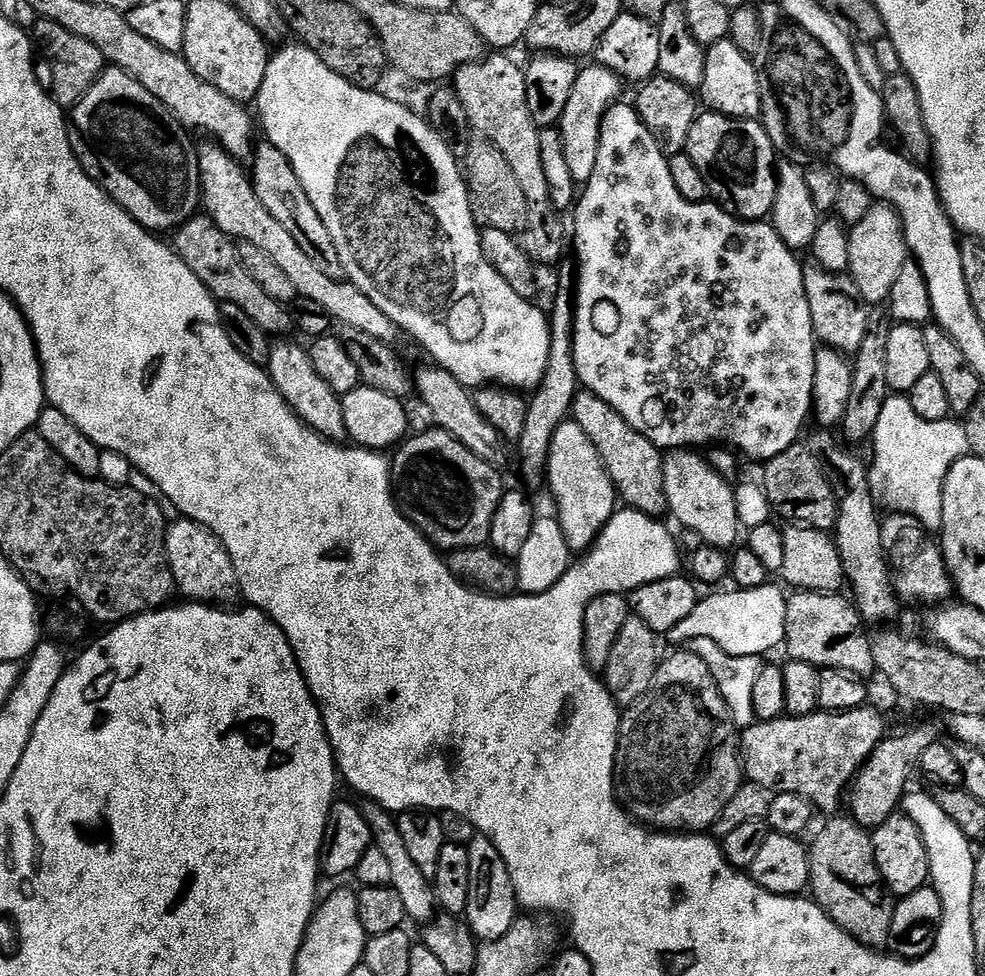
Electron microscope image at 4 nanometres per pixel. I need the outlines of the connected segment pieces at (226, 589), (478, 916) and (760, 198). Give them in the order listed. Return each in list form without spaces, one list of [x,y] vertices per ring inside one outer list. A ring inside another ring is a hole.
[[[187,518],[171,521],[168,524],[168,533],[166,534],[166,558],[172,571],[172,577],[176,583],[177,593],[185,601],[198,604],[211,604],[213,606],[228,606],[232,599],[240,596],[240,583],[238,574],[234,570],[234,562],[219,540],[205,524],[199,524]]]
[[[483,834],[473,835],[466,847],[470,854],[470,902],[466,902],[464,916],[473,936],[477,941],[487,942],[502,938],[510,926],[518,919],[518,905],[514,882],[510,878],[510,870],[506,870],[506,862],[502,862],[502,854],[498,854],[498,846],[490,842]]]
[[[701,111],[694,126],[690,126],[686,151],[694,166],[702,170],[702,178],[706,178],[709,197],[725,212],[749,222],[771,217],[778,153],[759,119],[735,120],[717,112]]]

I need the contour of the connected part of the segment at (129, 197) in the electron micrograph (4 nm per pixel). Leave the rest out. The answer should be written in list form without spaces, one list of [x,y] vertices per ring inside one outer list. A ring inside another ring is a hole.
[[[105,67],[104,73],[94,82],[94,86],[90,86],[88,93],[79,100],[75,108],[71,109],[70,119],[68,120],[68,137],[72,143],[74,154],[82,166],[82,170],[99,188],[104,189],[104,193],[115,204],[122,206],[122,210],[126,210],[126,214],[130,214],[130,218],[134,218],[141,226],[148,229],[149,232],[164,234],[160,232],[169,231],[168,233],[171,233],[173,230],[181,228],[187,220],[192,219],[193,216],[201,211],[202,201],[200,199],[198,152],[194,144],[192,148],[193,137],[172,117],[172,112],[166,110],[166,106],[162,106],[162,102],[158,102],[158,98],[154,98],[154,94],[150,94],[150,90],[146,90],[146,86],[142,86],[142,82],[130,78],[130,74],[126,74],[121,68]]]

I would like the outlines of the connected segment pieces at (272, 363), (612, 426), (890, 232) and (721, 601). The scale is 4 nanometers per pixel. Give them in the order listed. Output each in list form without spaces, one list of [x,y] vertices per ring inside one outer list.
[[[288,342],[273,343],[272,353],[266,365],[268,377],[274,382],[278,394],[282,394],[290,410],[307,428],[333,442],[347,441],[348,431],[346,414],[342,414],[342,397],[334,394],[334,390],[330,390],[326,382],[322,382],[318,370],[314,370],[314,362],[310,362],[310,354],[303,343],[284,343]]]
[[[577,391],[576,401],[572,403],[571,419],[582,426],[586,438],[594,442],[594,450],[598,450],[604,469],[610,474],[617,497],[623,503],[625,500],[629,509],[645,512],[648,516],[663,517],[668,512],[664,485],[665,453],[654,442],[650,442],[650,438],[638,434],[638,430],[634,430],[634,426],[630,426],[630,422],[626,422],[618,410],[614,410],[614,406],[602,402],[602,398],[593,392]]]
[[[873,203],[866,218],[862,218],[862,222],[851,225],[848,241],[850,242],[848,272],[858,286],[859,296],[869,306],[883,305],[894,287],[894,282],[898,279],[898,274],[902,271],[902,266],[906,266],[906,262],[910,259],[900,215],[889,204]]]
[[[769,582],[764,584],[761,588],[742,588],[739,590],[731,590],[732,592],[720,592],[724,590],[716,590],[713,596],[708,596],[701,599],[694,606],[694,610],[690,610],[690,618],[686,618],[686,622],[682,622],[679,628],[675,628],[674,630],[670,630],[666,634],[666,640],[669,640],[670,643],[676,644],[672,646],[684,646],[693,640],[697,640],[698,638],[710,638],[710,642],[718,642],[718,646],[722,646],[722,650],[726,650],[726,654],[730,654],[731,656],[758,656],[761,658],[767,657],[767,652],[772,652],[776,647],[780,648],[781,645],[785,643],[784,635],[786,634],[786,606],[788,605],[785,593],[780,593],[778,589],[774,586],[775,583]]]

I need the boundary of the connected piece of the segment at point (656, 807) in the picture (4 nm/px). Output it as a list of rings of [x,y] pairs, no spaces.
[[[676,650],[672,657],[661,659],[656,672],[656,685],[641,700],[627,705],[620,718],[620,734],[616,737],[616,799],[639,823],[673,834],[700,834],[711,829],[726,810],[730,798],[745,783],[740,759],[740,732],[718,690],[718,682],[691,650]]]

